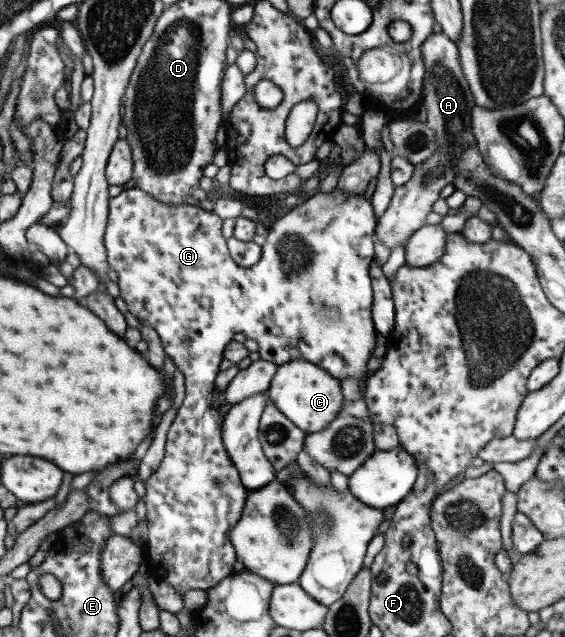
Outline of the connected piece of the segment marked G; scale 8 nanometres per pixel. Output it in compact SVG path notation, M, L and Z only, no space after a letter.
M126 186L117 196L109 198L107 225L103 234L107 265L117 273L116 283L120 290L120 297L126 303L126 308L138 321L145 322L153 331L157 332L164 355L171 359L171 362L183 374L185 380L185 398L181 401L179 409L173 412L175 415L169 417L170 427L166 432L163 458L161 458L161 462L159 462L155 471L143 481L145 483L143 505L147 512L147 540L145 541L146 546L142 547L142 559L147 565L147 575L169 583L181 598L183 593L189 591L189 589L208 590L219 583L221 579L232 573L233 563L237 560L230 542L229 531L231 531L235 522L240 519L247 498L247 489L240 482L237 468L229 460L229 454L227 454L221 440L221 421L224 417L221 417L218 411L211 407L213 390L215 389L214 380L219 373L218 364L223 358L224 347L232 340L231 337L235 333L243 333L246 338L253 339L257 343L259 357L277 366L293 362L293 359L303 359L305 362L316 364L317 367L324 369L334 379L355 379L361 386L370 373L367 371L367 361L371 359L371 351L375 347L375 335L378 334L373 328L370 315L372 289L368 273L369 264L373 260L374 227L376 225L370 200L365 199L363 195L349 195L349 193L343 193L336 188L328 193L318 191L300 205L290 207L286 214L271 224L265 242L260 247L261 254L258 262L245 268L236 267L231 259L226 247L226 240L221 234L221 221L222 219L215 213L201 209L199 206L186 203L169 206L169 204L158 202L153 196L146 194L139 188Z

